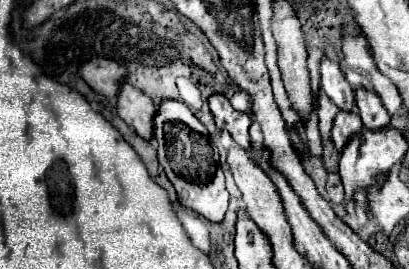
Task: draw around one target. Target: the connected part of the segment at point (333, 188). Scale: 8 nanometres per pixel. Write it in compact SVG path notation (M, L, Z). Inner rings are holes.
M330 174L330 178L328 178L328 198L330 198L332 204L344 202L344 186L340 184L338 174Z

